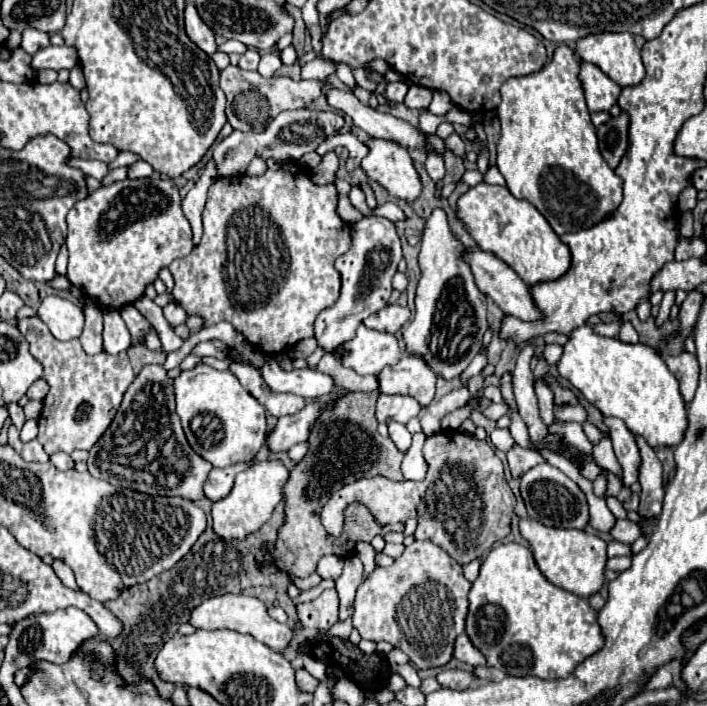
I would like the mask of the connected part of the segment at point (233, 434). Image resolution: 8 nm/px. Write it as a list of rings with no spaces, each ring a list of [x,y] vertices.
[[[198,365],[174,379],[176,413],[182,419],[186,439],[192,449],[210,461],[214,467],[226,467],[250,461],[264,445],[266,409],[246,393],[240,381],[230,371],[218,371],[208,365]]]

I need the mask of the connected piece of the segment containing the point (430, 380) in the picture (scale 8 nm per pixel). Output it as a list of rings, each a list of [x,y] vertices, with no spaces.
[[[404,355],[396,365],[382,369],[378,379],[382,393],[412,395],[422,401],[424,407],[428,407],[434,397],[438,375],[432,371],[422,355]]]

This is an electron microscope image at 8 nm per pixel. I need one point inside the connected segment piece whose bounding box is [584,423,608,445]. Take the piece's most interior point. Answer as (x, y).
(594, 434)

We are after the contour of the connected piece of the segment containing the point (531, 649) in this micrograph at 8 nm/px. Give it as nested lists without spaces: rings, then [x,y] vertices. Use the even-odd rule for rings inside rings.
[[[518,543],[496,545],[480,567],[480,577],[470,589],[470,611],[466,619],[466,635],[486,653],[488,667],[502,669],[506,675],[536,675],[542,679],[568,677],[578,663],[594,655],[604,645],[604,635],[596,621],[596,611],[586,599],[552,585],[538,569],[528,547]]]

